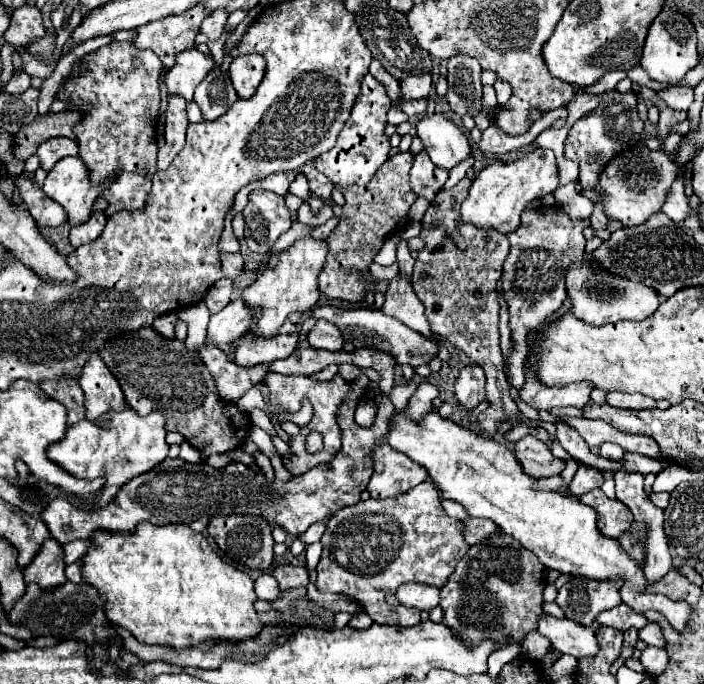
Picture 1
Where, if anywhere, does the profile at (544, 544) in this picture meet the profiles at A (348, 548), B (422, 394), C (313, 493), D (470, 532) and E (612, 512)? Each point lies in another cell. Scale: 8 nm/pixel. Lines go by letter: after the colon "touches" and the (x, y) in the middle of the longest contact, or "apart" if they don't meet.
A: touches (436, 487)
B: touches (417, 419)
C: touches (387, 423)
D: touches (485, 517)
E: touches (595, 519)

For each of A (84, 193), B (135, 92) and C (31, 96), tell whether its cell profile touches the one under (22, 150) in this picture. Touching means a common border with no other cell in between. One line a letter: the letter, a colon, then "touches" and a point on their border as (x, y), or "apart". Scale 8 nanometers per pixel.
A: apart
B: touches (76, 122)
C: touches (25, 125)

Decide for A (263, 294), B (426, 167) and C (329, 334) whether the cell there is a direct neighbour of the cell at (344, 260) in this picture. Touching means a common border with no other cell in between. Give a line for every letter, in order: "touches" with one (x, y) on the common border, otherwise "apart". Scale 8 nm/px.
A: touches (322, 268)
B: touches (409, 178)
C: apart

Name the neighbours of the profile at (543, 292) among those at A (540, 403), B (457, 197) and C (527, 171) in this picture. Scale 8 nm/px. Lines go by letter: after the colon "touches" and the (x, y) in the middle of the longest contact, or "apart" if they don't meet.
A: touches (524, 380)
B: touches (504, 261)
C: touches (518, 224)

